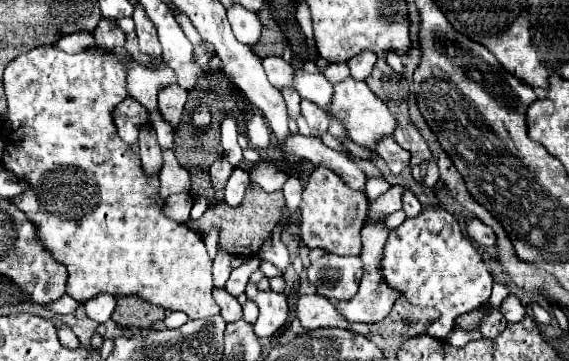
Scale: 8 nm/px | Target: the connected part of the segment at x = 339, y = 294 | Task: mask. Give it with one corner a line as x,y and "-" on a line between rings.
323,255
309,265
309,281
327,299
349,301
359,287
363,265
359,257

